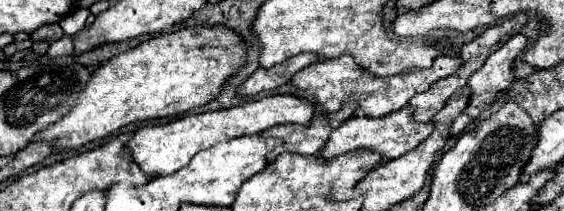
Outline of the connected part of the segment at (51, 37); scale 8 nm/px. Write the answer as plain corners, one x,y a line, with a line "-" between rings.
58,23
42,26
30,35
33,42
45,41
50,43
61,39
64,35
63,30

